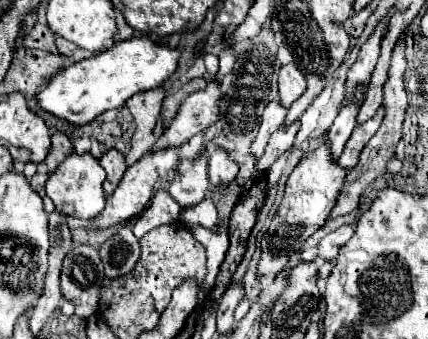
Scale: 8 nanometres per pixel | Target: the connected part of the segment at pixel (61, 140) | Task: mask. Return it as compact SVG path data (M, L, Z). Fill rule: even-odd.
M54 133L52 135L52 147L44 159L44 163L48 165L48 171L54 171L54 167L58 167L58 163L62 163L62 159L66 159L66 155L72 155L72 141L64 135L64 133Z

